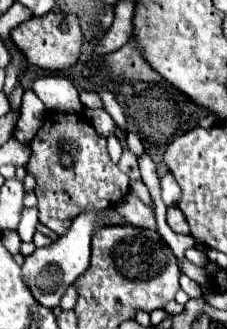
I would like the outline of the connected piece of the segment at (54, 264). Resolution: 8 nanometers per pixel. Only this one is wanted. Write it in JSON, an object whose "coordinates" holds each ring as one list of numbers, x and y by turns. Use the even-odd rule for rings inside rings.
{"coordinates":[[88,211,78,215,72,225,68,227,66,235,58,237,56,241,52,241,48,247,36,249,32,255,26,257,22,273,24,273,24,281,28,283,28,287,32,289,32,295,48,309,58,307,58,301,62,297,62,293,66,291,66,287,70,283,74,283,86,269,90,263,90,243,92,243,92,235,96,229,104,227,104,225,112,225,112,223,104,223,100,219,98,211]]}

